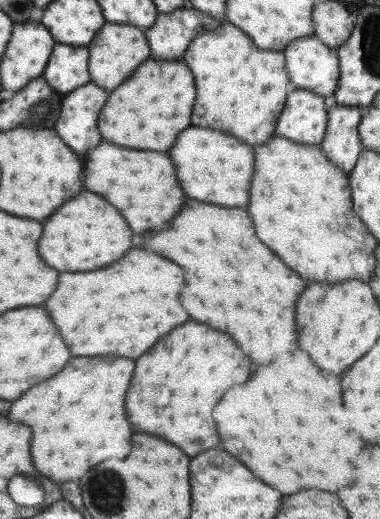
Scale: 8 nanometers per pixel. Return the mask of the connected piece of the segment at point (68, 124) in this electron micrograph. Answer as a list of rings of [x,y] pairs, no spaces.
[[[94,83],[84,84],[83,87],[62,97],[61,114],[54,129],[65,142],[72,148],[76,148],[76,152],[84,154],[88,148],[94,148],[100,144],[102,136],[98,132],[99,128],[96,126],[96,122],[98,122],[98,114],[100,114],[106,100],[108,100],[108,92],[104,92],[103,88]]]

